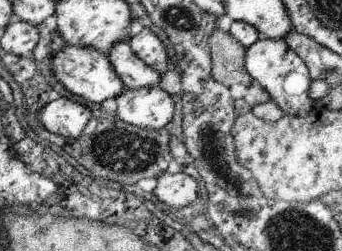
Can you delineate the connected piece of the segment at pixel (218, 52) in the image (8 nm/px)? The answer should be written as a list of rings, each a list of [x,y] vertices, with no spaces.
[[[216,28],[208,38],[211,51],[211,74],[222,85],[242,83],[250,85],[252,79],[245,68],[246,48],[230,33]]]

